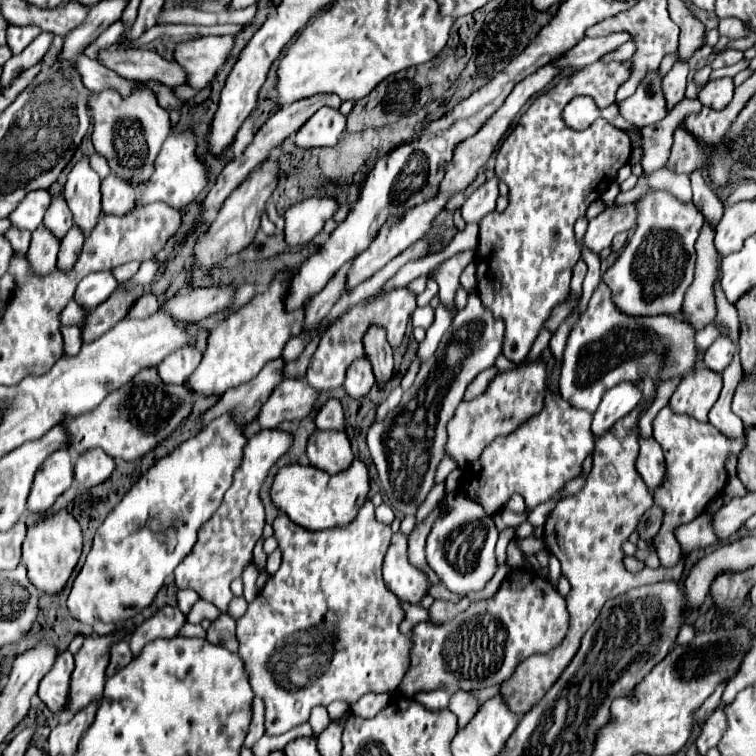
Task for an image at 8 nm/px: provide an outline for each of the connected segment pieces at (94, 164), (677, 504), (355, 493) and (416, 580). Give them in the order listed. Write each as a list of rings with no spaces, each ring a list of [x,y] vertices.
[[[94,152],[90,157],[90,166],[96,173],[99,174],[101,180],[106,178],[110,174],[110,168],[108,162],[104,157]]]
[[[668,405],[662,407],[654,419],[654,439],[660,443],[666,455],[668,467],[667,480],[654,491],[654,504],[664,509],[664,525],[660,533],[654,537],[658,547],[658,557],[664,567],[674,567],[682,561],[682,547],[674,537],[674,527],[680,523],[690,523],[696,519],[710,501],[724,489],[724,461],[730,453],[740,453],[744,445],[744,437],[726,439],[726,435],[713,432],[713,425],[708,422],[696,421],[686,415],[674,413]]]
[[[360,459],[352,463],[350,469],[330,475],[312,465],[288,465],[278,471],[274,485],[272,485],[272,501],[274,505],[284,511],[294,523],[306,529],[332,529],[348,525],[358,509],[364,505],[370,489],[368,467]]]
[[[396,533],[384,557],[382,579],[384,585],[392,589],[396,597],[418,605],[418,601],[426,595],[430,583],[426,577],[420,575],[420,569],[414,569],[408,563],[406,549],[408,549],[408,539],[402,533]]]

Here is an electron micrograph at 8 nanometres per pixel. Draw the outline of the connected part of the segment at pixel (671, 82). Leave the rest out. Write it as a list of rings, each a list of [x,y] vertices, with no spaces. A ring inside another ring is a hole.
[[[676,61],[674,67],[664,75],[664,99],[666,99],[666,111],[672,111],[676,103],[682,101],[686,91],[690,63],[688,61]]]

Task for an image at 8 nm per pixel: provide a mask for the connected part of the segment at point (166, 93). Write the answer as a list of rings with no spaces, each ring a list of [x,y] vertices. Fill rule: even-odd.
[[[148,81],[148,85],[150,85],[150,89],[154,89],[154,93],[156,93],[160,105],[162,105],[164,109],[180,109],[182,101],[174,97],[174,93],[172,93],[170,87],[164,87],[164,85],[156,83],[156,81]]]

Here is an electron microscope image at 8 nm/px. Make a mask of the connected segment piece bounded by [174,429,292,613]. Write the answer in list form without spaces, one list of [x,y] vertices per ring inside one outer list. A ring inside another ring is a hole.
[[[264,429],[256,433],[244,447],[242,463],[234,473],[234,481],[226,491],[216,513],[198,531],[198,541],[194,549],[182,559],[174,571],[178,589],[194,589],[200,599],[214,603],[222,613],[226,613],[232,601],[230,583],[242,575],[244,567],[252,563],[252,549],[264,529],[264,505],[260,499],[260,489],[270,467],[288,451],[292,443],[292,433],[278,429]]]

